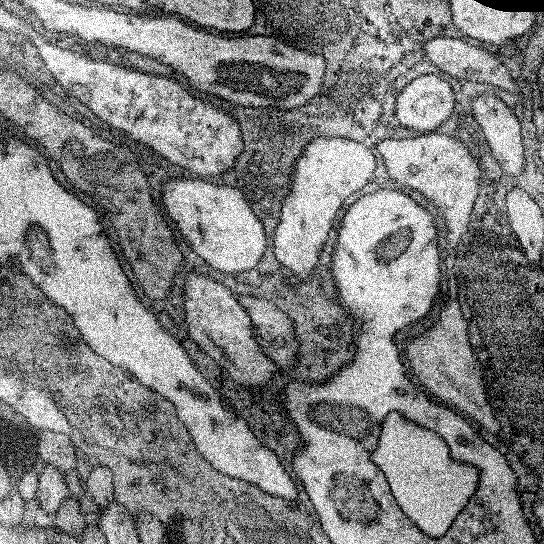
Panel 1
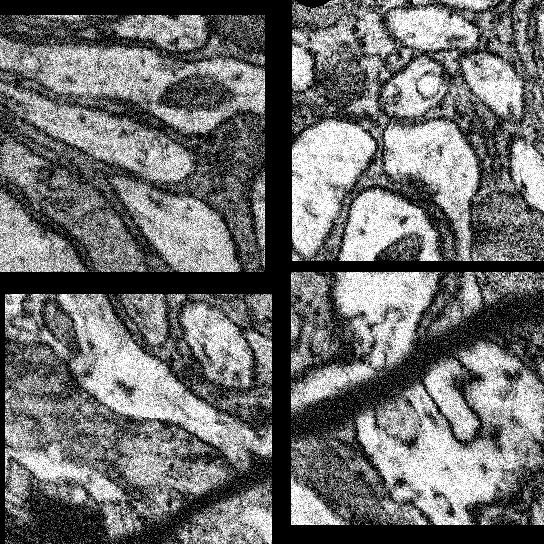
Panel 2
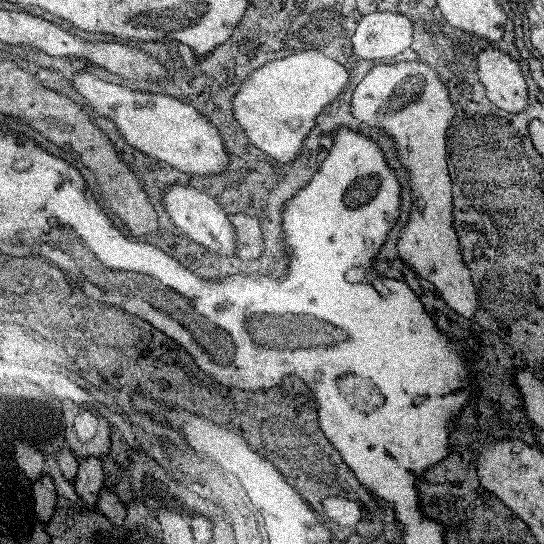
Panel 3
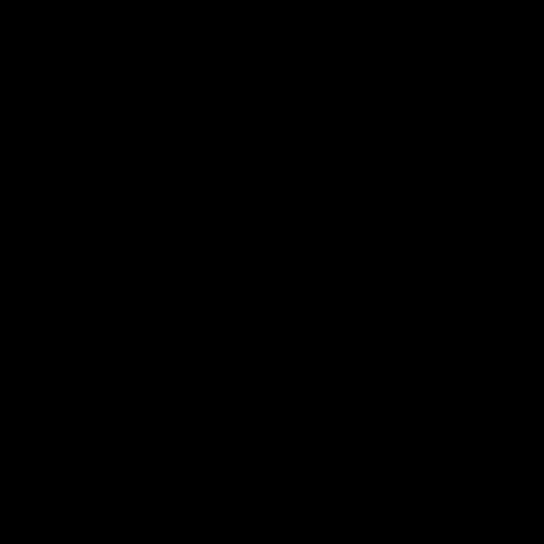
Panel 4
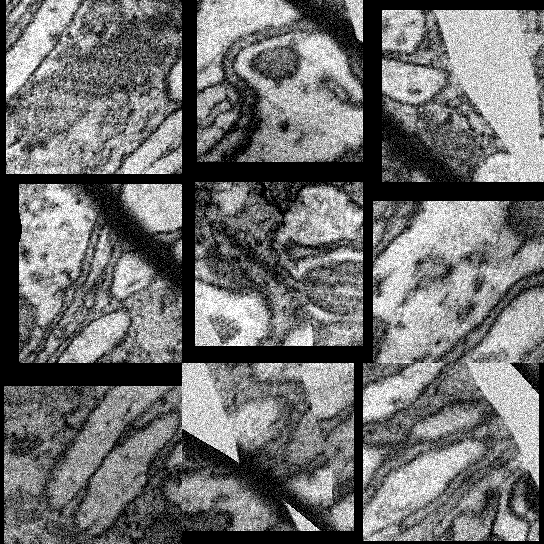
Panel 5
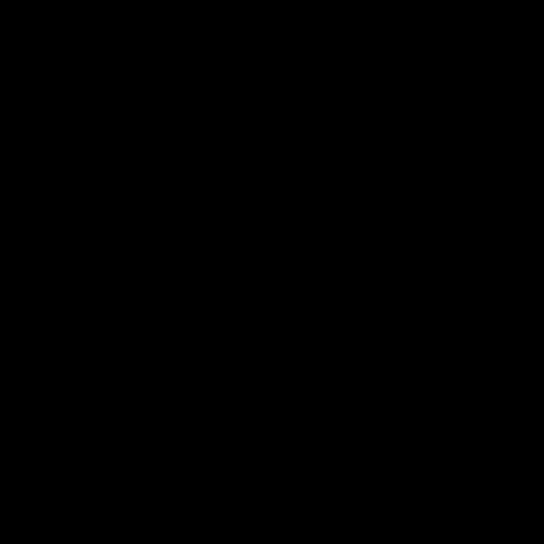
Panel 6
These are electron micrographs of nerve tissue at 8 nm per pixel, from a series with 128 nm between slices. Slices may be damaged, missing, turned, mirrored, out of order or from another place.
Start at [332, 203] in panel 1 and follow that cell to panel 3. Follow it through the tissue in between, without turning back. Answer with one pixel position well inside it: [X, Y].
[277, 105]

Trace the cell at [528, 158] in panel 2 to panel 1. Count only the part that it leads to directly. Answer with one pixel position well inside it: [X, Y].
[525, 216]

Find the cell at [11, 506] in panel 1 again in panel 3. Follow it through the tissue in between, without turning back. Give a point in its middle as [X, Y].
[44, 490]

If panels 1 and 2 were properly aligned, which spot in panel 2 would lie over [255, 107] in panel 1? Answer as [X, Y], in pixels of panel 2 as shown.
[230, 124]

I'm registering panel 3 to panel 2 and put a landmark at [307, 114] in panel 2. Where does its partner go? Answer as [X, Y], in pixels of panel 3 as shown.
[291, 51]

